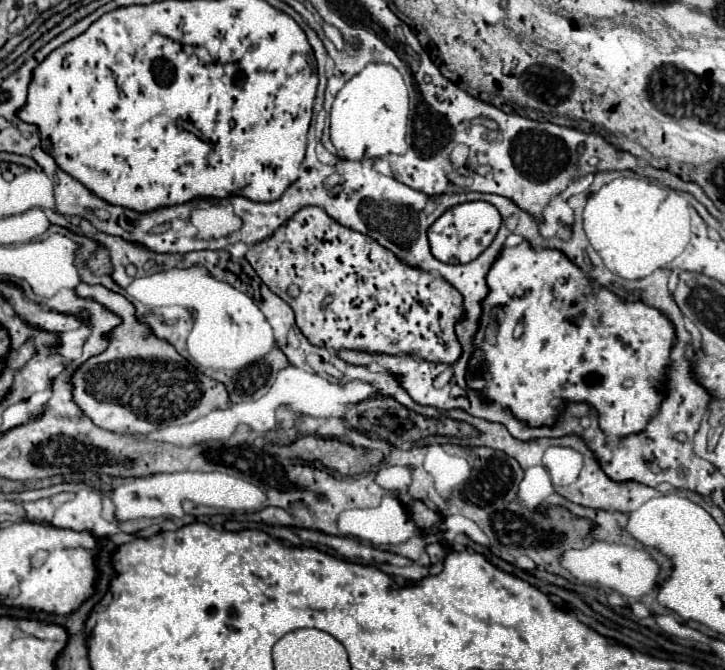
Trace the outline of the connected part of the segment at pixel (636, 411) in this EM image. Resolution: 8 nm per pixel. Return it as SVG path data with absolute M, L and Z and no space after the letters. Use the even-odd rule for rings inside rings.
M522 241L518 247L502 247L498 259L492 263L486 275L486 283L488 283L488 293L486 299L482 299L480 307L484 311L484 309L494 309L496 305L496 327L490 333L486 333L486 317L480 317L478 321L478 331L474 335L474 351L470 355L468 375L466 375L466 385L472 391L482 391L482 399L490 399L490 403L502 403L502 407L514 411L514 419L522 419L522 423L530 423L530 427L550 427L550 423L554 423L554 419L562 415L562 403L586 403L594 407L598 415L598 423L606 435L606 443L610 443L610 447L616 447L618 439L624 439L626 435L646 431L650 419L658 413L662 399L666 399L666 367L670 367L670 347L674 347L674 323L666 315L662 315L662 311L654 307L646 307L646 303L626 303L606 287L594 291L594 281L578 265L570 263L570 259L562 255L562 251L534 249L526 241ZM518 317L526 319L526 331L520 339L514 339L512 331ZM552 399L556 399L558 405L550 405Z

